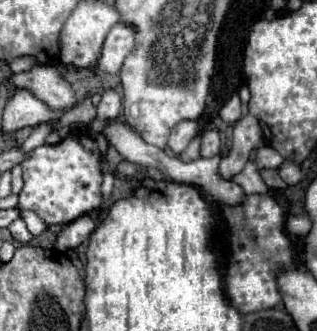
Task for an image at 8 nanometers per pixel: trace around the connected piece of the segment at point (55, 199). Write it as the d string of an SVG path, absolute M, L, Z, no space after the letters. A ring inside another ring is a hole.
M72 134L54 146L38 146L22 162L24 186L18 194L18 206L34 210L46 224L70 224L102 204L100 158L80 138L82 134Z

